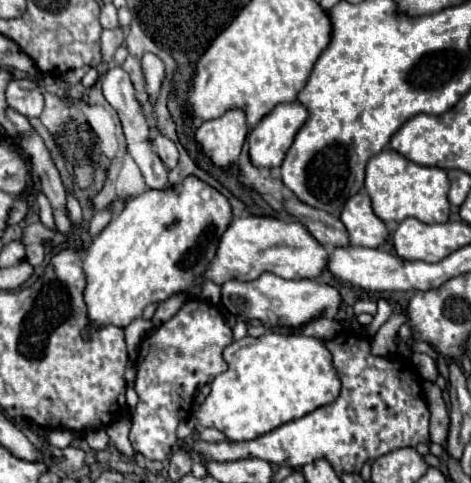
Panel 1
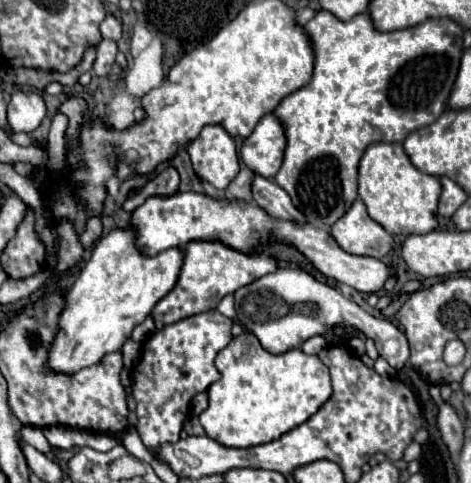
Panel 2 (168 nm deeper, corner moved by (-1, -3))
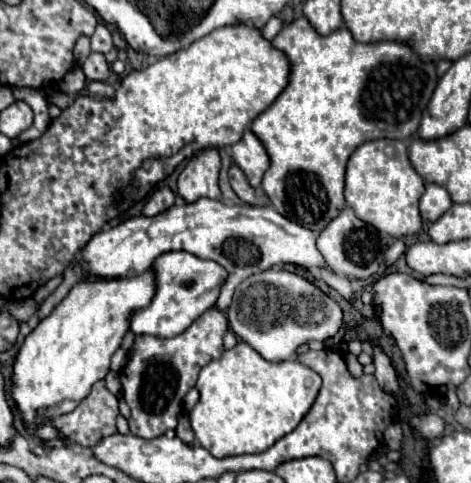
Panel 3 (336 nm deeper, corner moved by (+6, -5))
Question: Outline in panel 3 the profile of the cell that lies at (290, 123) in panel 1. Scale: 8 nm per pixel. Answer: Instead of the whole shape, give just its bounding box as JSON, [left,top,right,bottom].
[232,130,270,188]

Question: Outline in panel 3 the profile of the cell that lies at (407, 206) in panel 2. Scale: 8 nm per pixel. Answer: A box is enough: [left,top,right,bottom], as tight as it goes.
[346,140,424,238]

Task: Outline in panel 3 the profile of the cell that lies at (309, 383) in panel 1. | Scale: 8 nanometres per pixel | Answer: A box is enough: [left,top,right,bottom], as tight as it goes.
[190,342,320,458]

